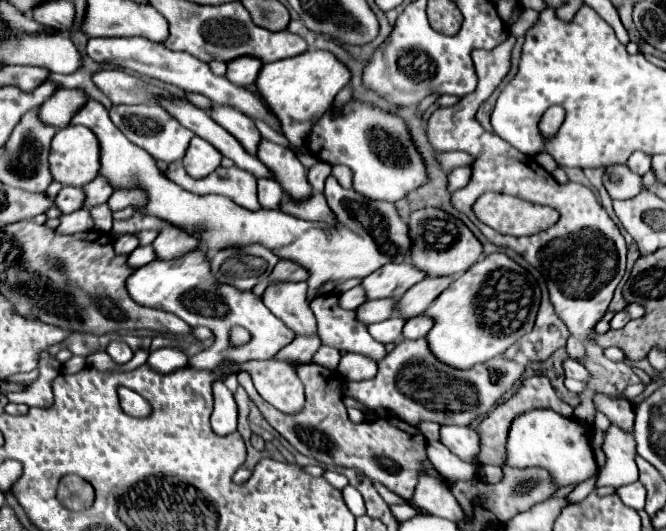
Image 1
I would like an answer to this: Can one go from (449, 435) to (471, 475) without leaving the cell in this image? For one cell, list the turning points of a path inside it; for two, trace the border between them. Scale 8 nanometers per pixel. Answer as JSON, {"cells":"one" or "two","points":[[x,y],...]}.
{"cells":"two","points":[[439,439],[460,460],[471,463],[476,462]]}

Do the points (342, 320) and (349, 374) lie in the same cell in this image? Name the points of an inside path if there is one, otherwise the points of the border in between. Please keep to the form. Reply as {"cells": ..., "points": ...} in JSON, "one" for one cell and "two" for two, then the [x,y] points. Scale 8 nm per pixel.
{"cells":"two","points":[[342,354],[361,354],[362,356],[367,357],[367,359],[373,360],[377,363]]}

